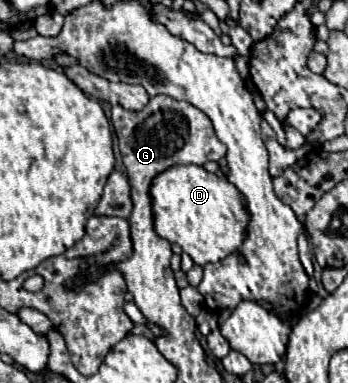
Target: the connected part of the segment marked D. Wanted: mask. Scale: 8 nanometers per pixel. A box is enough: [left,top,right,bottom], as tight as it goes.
[151,164,249,264]

